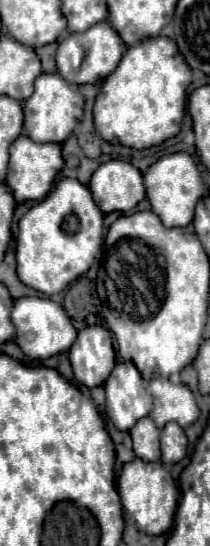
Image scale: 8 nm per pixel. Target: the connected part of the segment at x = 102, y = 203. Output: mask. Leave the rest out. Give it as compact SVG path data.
M109 160L101 164L89 182L93 200L101 212L129 212L145 198L141 172L123 160Z

